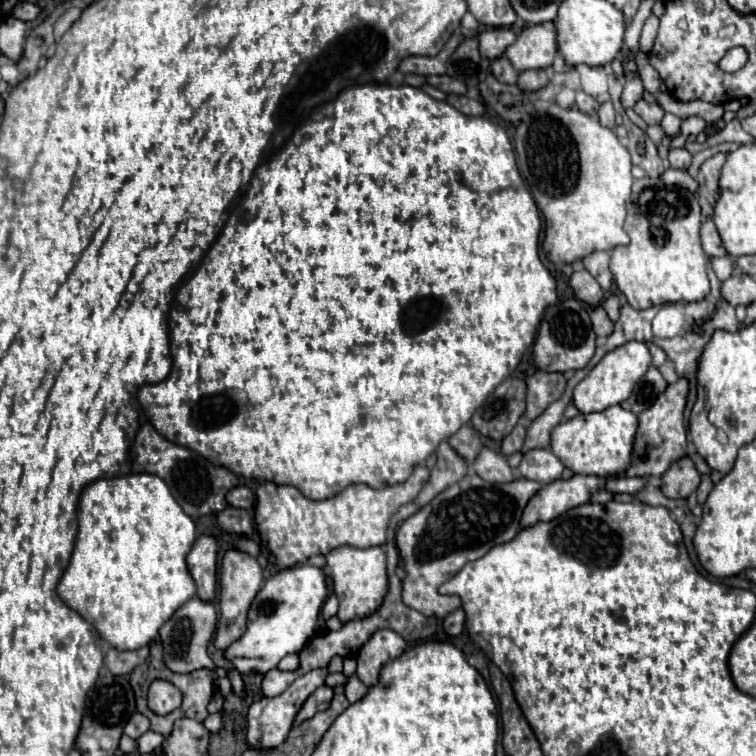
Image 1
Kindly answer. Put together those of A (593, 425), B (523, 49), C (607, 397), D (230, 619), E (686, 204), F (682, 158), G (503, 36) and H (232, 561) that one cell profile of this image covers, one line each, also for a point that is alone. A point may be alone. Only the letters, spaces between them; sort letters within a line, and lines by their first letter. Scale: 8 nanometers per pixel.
A
B
C
D H
E
F
G

